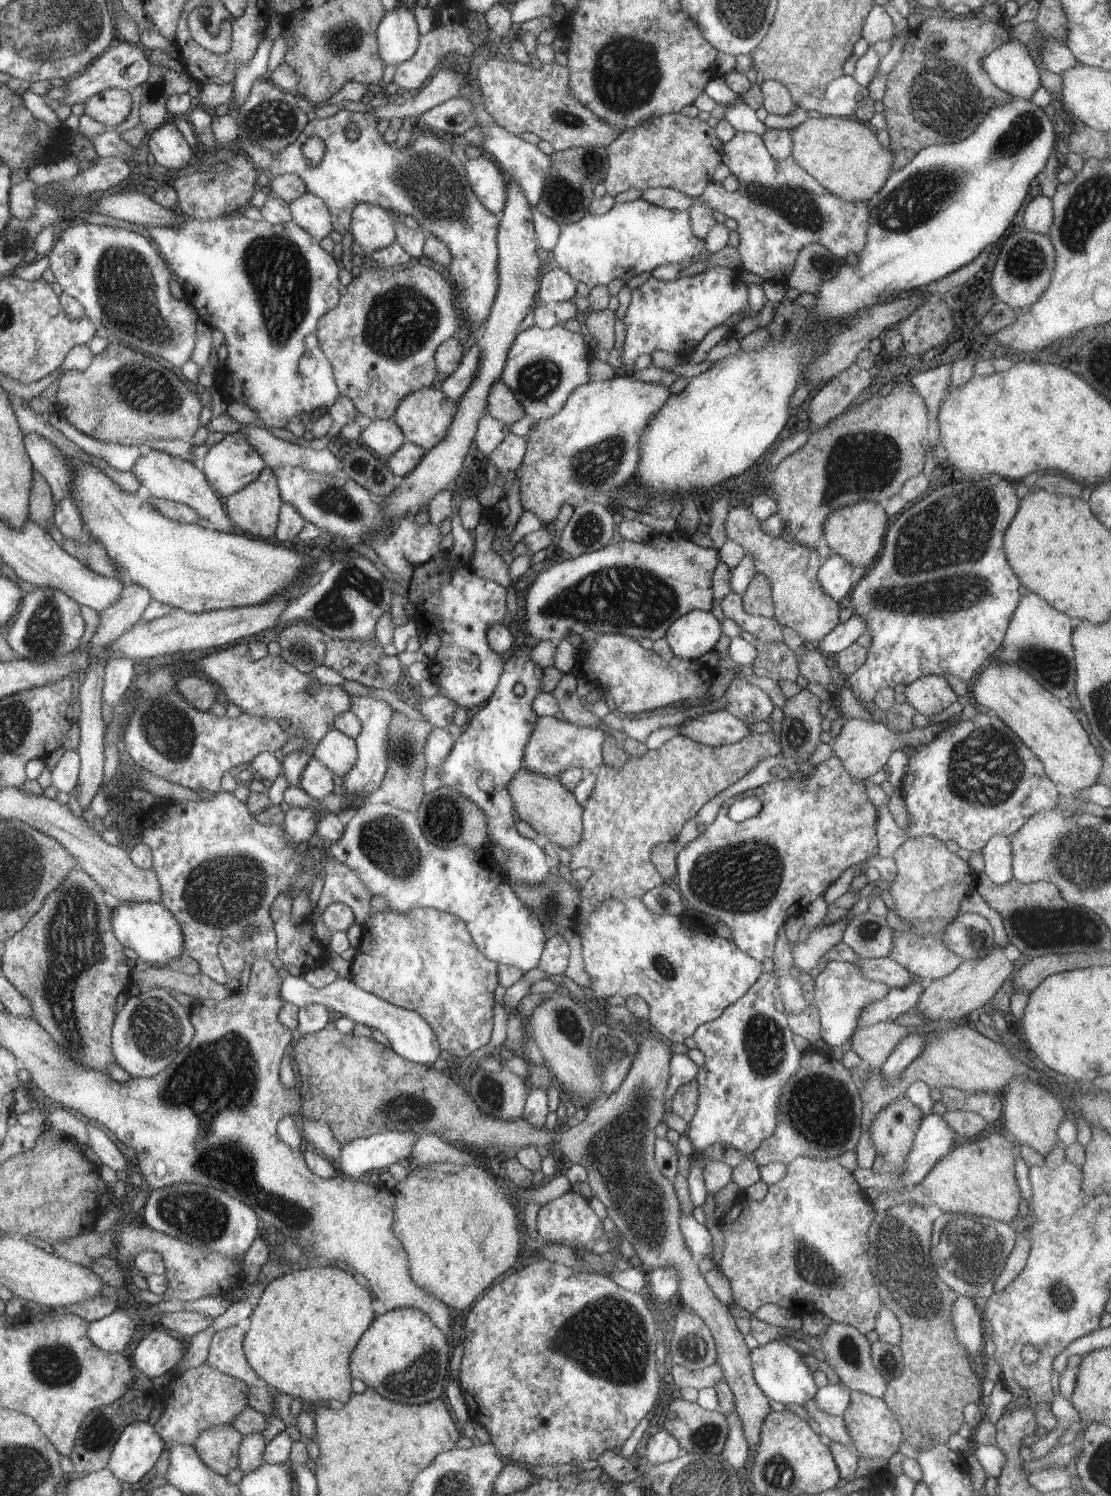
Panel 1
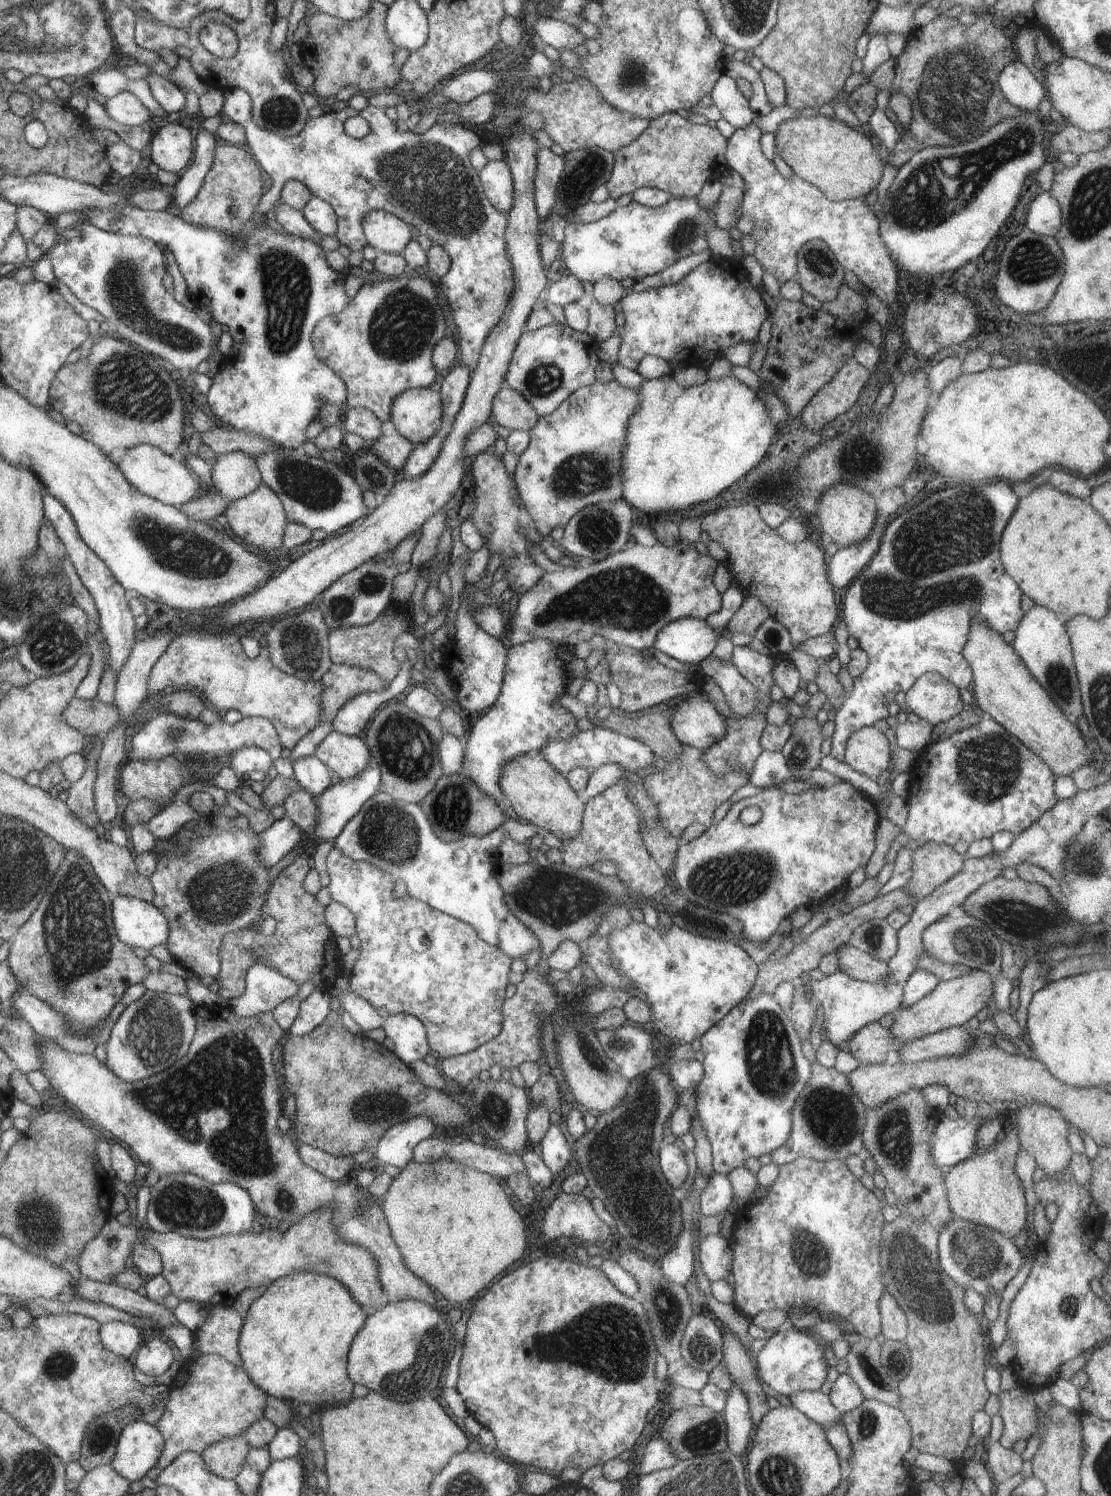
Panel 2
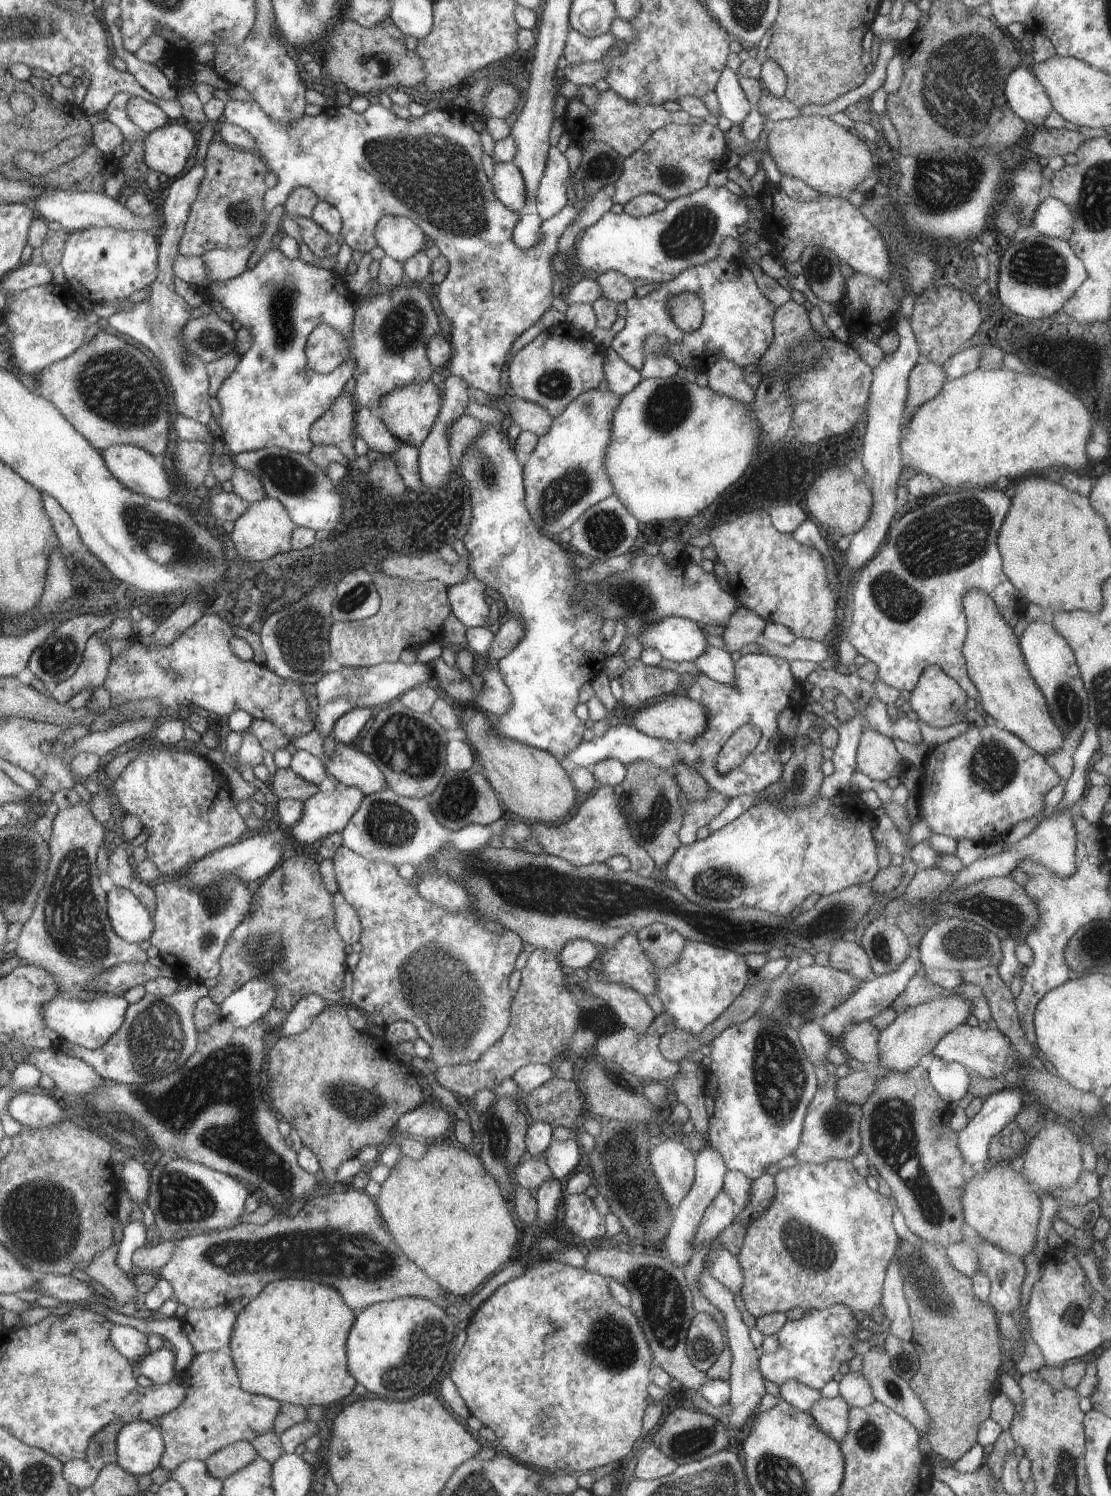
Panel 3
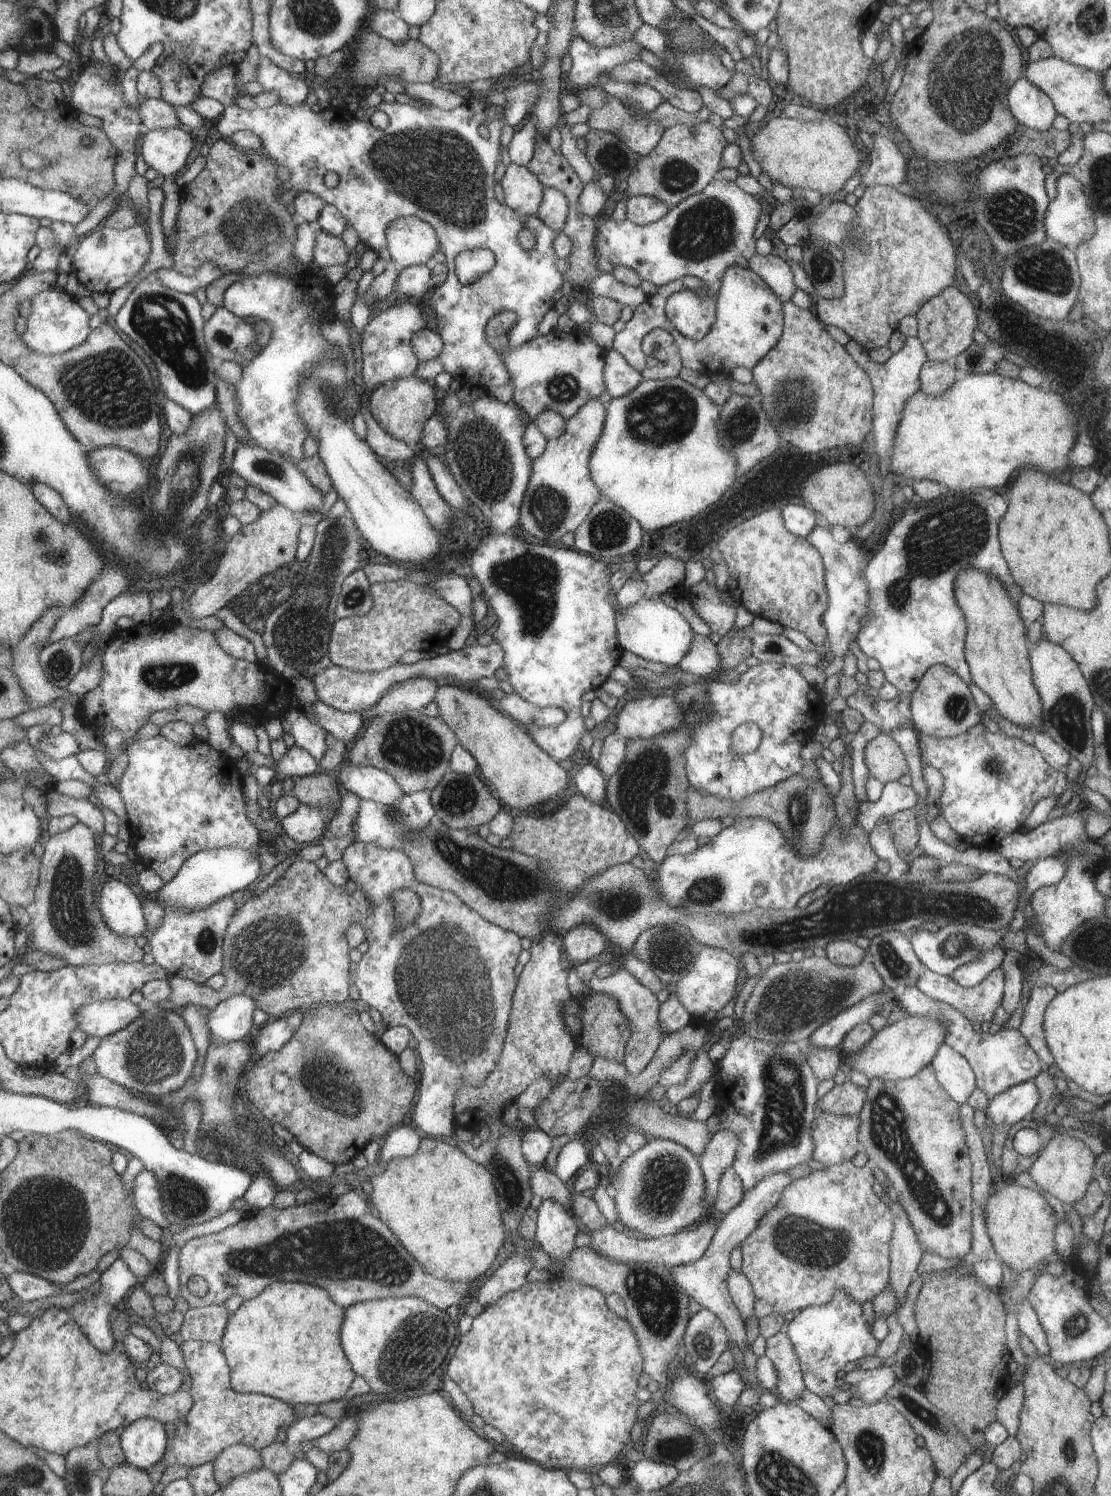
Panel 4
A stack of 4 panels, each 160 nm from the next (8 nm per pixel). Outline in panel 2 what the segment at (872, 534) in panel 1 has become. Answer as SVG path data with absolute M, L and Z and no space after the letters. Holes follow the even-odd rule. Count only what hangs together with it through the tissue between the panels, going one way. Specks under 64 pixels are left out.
M838 483L827 488L819 496L818 502L819 509L815 514L815 521L821 531L830 535L838 548L860 542L871 533L878 513L874 497L864 489L853 484Z

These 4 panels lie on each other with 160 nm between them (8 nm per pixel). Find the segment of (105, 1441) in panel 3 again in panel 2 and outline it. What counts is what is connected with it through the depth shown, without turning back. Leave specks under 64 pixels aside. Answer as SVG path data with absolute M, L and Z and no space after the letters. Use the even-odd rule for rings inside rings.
M126 1405L96 1418L87 1428L83 1448L77 1460L84 1470L111 1464L120 1432L131 1422L141 1420L143 1413L138 1407Z

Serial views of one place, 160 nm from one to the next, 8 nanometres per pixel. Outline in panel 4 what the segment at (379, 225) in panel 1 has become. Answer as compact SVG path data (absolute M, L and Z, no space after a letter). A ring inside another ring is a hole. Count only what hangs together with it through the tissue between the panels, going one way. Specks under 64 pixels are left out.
M418 217L396 219L387 228L387 248L401 268L426 265L441 248L435 228Z

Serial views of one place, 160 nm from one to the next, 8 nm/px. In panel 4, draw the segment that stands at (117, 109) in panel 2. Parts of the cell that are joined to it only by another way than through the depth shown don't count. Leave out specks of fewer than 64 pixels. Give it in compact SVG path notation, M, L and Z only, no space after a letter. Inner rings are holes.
M144 99L139 101L138 110L145 131L161 128L178 128L180 120L174 105L164 99Z

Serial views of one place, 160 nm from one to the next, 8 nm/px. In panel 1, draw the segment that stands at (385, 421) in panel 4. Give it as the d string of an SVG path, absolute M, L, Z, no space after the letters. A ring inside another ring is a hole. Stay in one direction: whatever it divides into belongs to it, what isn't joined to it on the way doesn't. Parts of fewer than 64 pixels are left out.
M424 387L419 391L412 392L411 395L405 396L399 406L396 407L392 419L402 429L403 435L408 438L408 442L429 451L446 438L447 432L450 431L450 426L454 422L457 410L457 402L443 396L440 389Z

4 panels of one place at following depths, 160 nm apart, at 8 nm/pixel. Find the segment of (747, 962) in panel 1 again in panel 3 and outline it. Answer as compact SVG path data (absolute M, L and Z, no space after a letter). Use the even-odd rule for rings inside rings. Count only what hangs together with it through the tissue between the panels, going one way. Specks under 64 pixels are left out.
M686 941L683 953L670 968L663 969L655 967L657 976L657 996L663 1002L663 1012L673 1016L676 1029L699 1033L711 1022L714 1022L746 988L750 978L751 968L746 965L744 955L715 947L711 944Z

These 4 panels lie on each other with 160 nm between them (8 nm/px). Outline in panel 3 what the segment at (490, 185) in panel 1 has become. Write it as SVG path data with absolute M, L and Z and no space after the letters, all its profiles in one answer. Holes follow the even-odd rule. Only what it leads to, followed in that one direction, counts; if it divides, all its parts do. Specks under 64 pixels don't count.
M499 162L494 165L494 170L492 184L495 184L500 202L519 214L527 211L530 208L528 188L519 166L513 162Z

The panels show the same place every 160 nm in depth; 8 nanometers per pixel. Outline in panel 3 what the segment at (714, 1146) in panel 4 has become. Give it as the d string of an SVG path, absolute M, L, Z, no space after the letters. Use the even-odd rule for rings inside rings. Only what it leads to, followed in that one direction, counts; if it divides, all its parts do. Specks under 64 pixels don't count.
M706 1145L695 1158L695 1181L690 1192L681 1200L671 1227L661 1247L661 1251L670 1257L670 1260L679 1267L682 1267L691 1259L694 1254L692 1245L695 1230L699 1227L700 1221L706 1212L707 1206L712 1204L716 1195L723 1190L724 1175L728 1172L723 1154L720 1154L712 1145Z

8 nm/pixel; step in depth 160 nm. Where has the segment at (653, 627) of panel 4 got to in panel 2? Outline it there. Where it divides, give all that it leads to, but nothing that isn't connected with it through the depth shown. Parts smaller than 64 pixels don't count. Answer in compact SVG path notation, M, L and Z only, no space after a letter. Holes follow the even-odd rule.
M686 617L661 628L653 647L684 664L699 664L712 655L719 636L706 620Z

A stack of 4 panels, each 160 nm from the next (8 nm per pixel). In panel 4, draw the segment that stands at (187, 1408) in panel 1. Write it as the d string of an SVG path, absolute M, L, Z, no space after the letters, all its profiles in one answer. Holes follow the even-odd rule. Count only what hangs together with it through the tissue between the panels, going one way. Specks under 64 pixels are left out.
M183 1341L180 1342L180 1348L192 1378L192 1388L189 1392L194 1397L194 1406L186 1418L176 1424L175 1436L170 1442L167 1454L162 1458L167 1466L176 1464L192 1468L204 1463L212 1463L226 1448L235 1445L248 1445L261 1451L276 1442L280 1429L287 1429L300 1420L294 1406L286 1401L258 1393L237 1393L232 1389L231 1367L227 1363L227 1357L223 1353L220 1342Z

